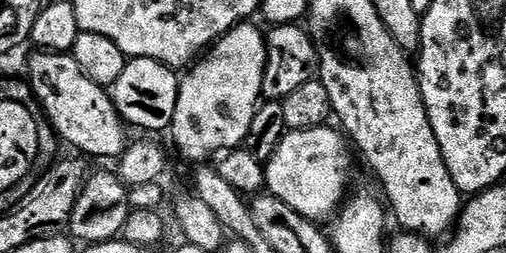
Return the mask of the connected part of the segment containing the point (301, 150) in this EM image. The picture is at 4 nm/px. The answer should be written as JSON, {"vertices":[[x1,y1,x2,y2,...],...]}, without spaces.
{"vertices":[[326,124,310,130,286,132,275,156,264,163,268,193,283,200,283,204,291,204,299,216,316,223,320,223,321,218,332,219,338,213,350,193,349,177,353,174,354,155,350,143,340,129,331,127]]}

